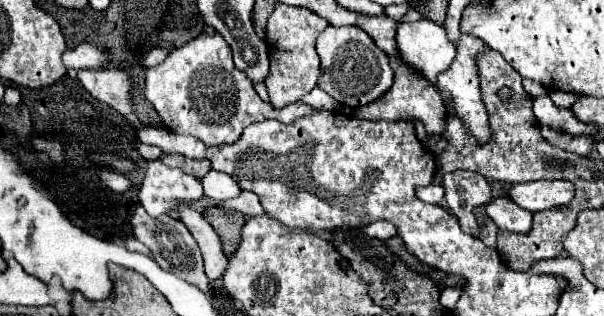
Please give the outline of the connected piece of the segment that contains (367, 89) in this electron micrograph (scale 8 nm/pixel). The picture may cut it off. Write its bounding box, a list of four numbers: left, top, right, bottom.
[316,27,394,107]

